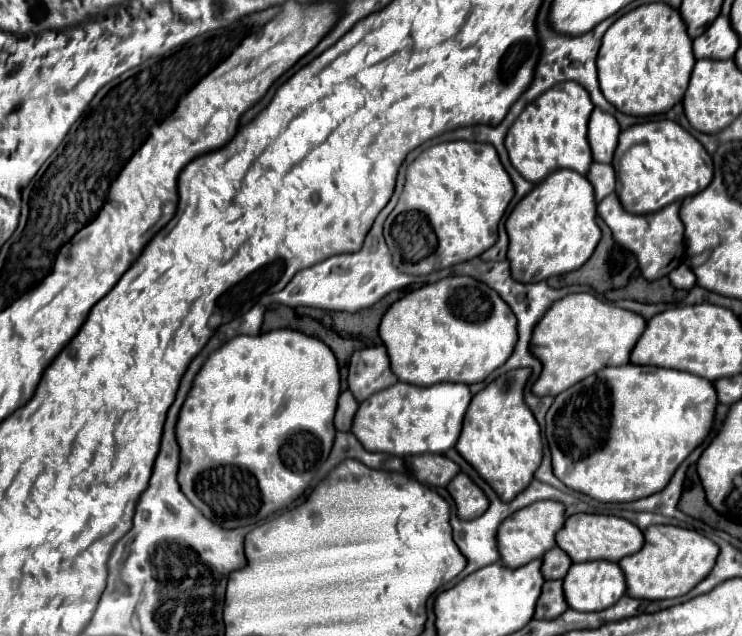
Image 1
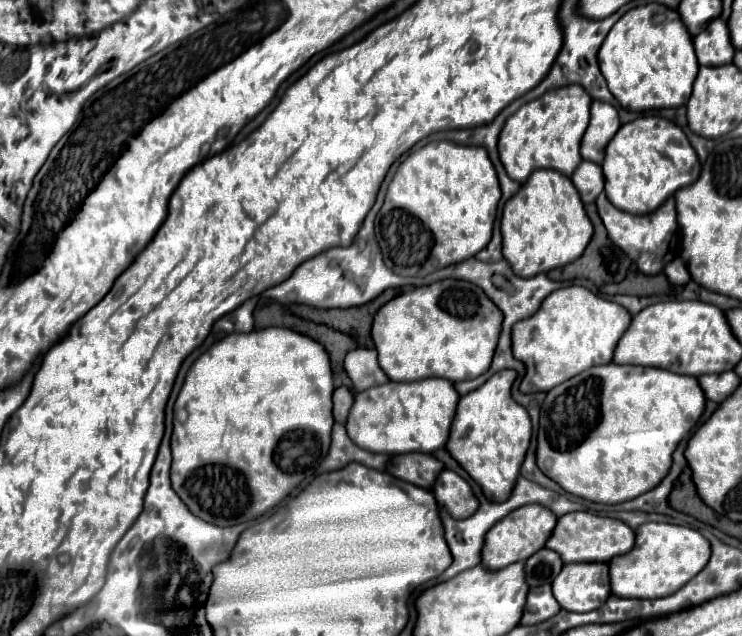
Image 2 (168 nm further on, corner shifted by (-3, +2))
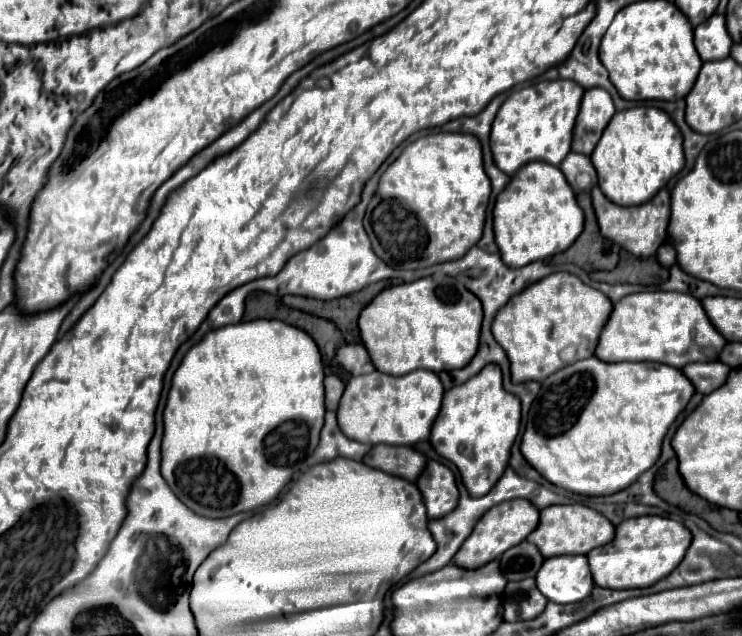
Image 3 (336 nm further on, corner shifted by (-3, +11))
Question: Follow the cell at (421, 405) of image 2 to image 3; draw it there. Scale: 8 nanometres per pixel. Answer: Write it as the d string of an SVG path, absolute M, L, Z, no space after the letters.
M374 370L366 376L356 376L346 384L336 416L344 436L368 444L414 446L428 440L432 422L442 406L444 388L440 378L430 370L414 370L404 376L388 376Z

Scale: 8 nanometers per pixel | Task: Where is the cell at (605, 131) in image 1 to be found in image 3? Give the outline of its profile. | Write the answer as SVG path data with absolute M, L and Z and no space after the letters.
M588 88L582 96L580 116L574 124L572 152L590 156L614 112L614 102L604 88Z

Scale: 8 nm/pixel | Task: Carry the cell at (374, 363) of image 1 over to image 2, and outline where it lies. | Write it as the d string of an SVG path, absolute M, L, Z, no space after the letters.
M354 349L346 355L346 371L354 383L354 391L366 391L376 385L384 385L390 379L378 365L376 349Z

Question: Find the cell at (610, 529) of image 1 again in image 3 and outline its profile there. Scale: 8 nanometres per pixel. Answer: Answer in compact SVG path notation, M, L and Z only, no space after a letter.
M572 504L572 506L548 506L540 512L540 522L536 530L526 538L530 544L538 548L544 558L552 556L562 556L562 554L588 554L592 548L604 546L612 540L614 536L614 524L604 518L600 512L582 506L582 504Z

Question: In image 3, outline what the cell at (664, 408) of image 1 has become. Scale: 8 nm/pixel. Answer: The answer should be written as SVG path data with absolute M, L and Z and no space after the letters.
M596 356L578 360L542 382L526 418L520 452L554 486L584 496L620 492L654 466L662 438L692 394L688 378L666 364L608 364Z

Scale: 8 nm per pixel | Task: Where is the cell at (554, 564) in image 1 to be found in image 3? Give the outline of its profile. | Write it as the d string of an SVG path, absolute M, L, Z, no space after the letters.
M524 540L500 556L500 570L506 580L524 580L534 578L542 562L544 556L538 552L538 548Z

